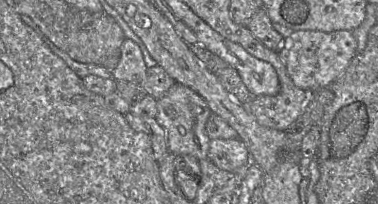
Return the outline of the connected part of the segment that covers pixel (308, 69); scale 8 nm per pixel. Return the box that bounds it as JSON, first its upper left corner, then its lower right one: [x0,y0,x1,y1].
[279,30,357,93]

